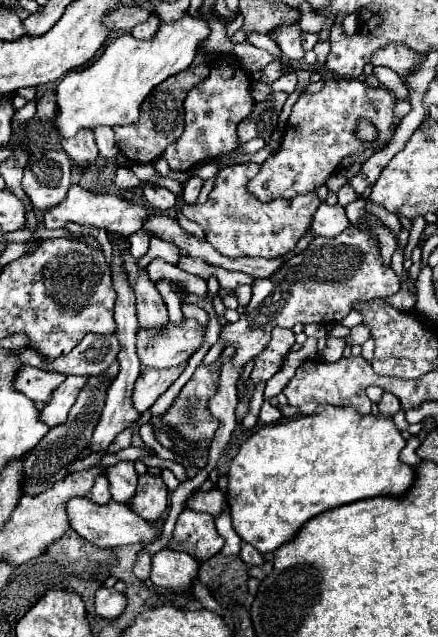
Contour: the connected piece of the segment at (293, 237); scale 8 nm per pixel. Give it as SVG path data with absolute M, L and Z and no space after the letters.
M256 163L226 166L218 172L208 200L200 206L184 206L182 214L188 220L194 220L206 232L206 240L228 258L240 256L262 256L262 258L280 258L294 250L298 240L310 228L316 208L322 204L316 192L298 194L290 200L278 198L272 202L258 202L246 190L246 182L258 174L260 165Z

